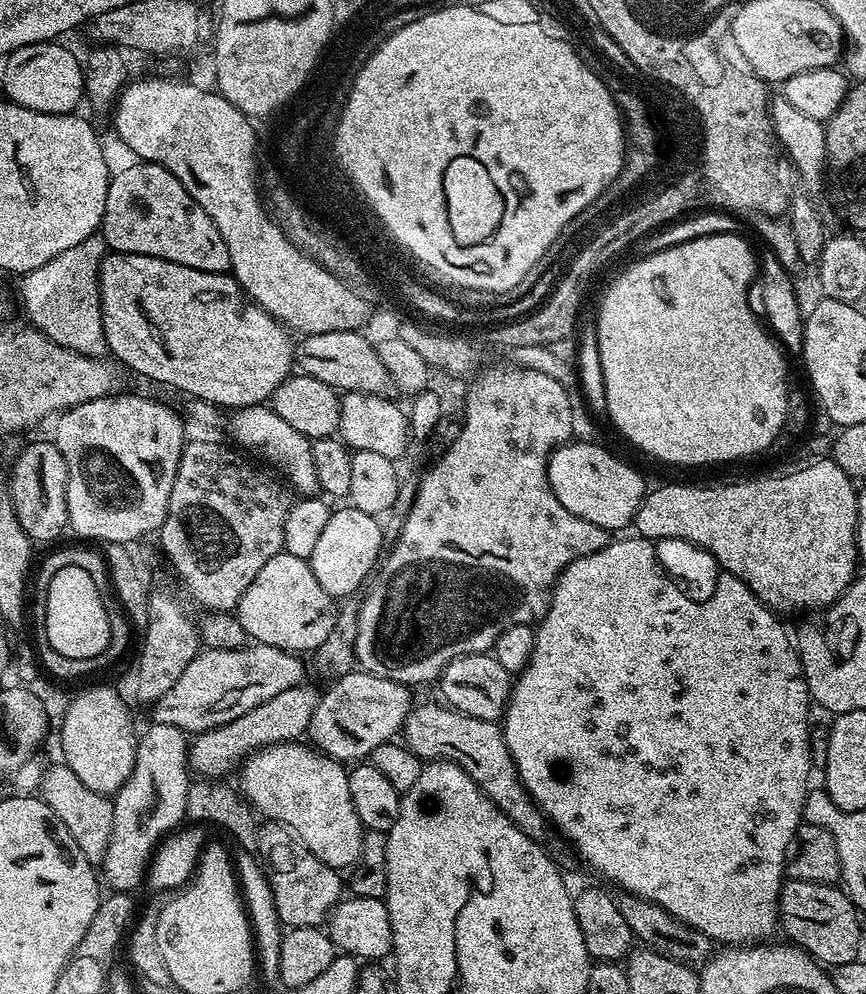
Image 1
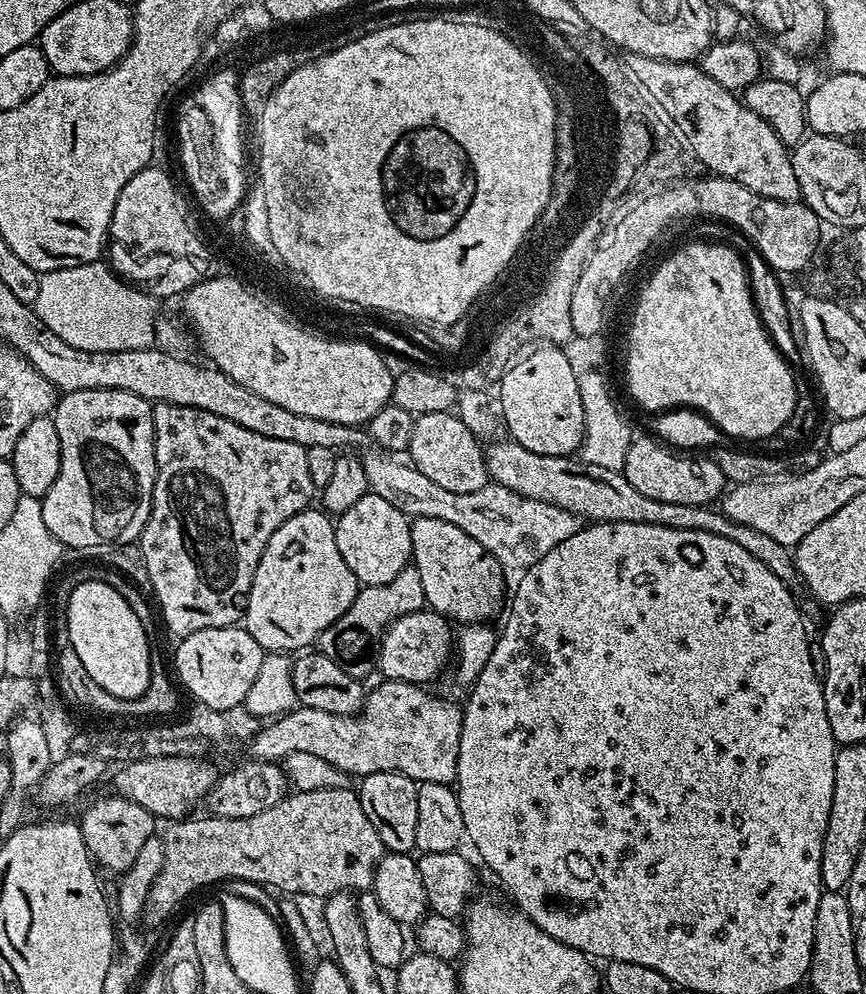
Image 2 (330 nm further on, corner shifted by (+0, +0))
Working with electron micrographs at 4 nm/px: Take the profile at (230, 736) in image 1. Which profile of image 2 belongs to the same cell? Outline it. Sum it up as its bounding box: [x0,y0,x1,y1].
[112,756,218,822]

